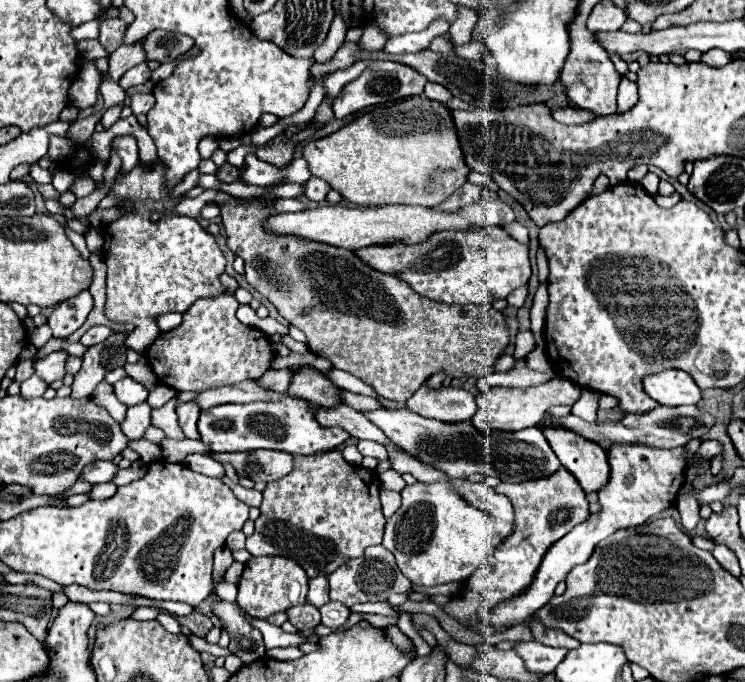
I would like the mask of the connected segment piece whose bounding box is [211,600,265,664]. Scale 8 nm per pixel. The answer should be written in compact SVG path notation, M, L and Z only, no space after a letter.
M217 600L211 604L211 612L223 622L223 630L229 632L231 636L229 650L235 656L239 656L245 664L265 656L265 644L261 632L247 622L247 618L239 612L235 604Z

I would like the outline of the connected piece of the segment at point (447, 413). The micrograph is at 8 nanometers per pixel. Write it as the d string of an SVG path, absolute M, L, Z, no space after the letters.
M421 386L419 392L407 400L407 406L425 418L435 418L447 424L471 420L477 410L473 394L449 386L441 386L439 390L427 390Z

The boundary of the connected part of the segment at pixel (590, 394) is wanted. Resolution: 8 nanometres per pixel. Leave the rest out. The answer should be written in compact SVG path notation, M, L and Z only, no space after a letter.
M583 388L581 390L581 398L573 404L571 408L571 414L587 420L587 422L595 422L597 418L597 400L599 400L599 392L593 392L593 390L587 390Z

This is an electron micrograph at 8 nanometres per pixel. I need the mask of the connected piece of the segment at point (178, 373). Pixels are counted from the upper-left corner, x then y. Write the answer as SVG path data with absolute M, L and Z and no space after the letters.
M231 294L203 298L183 314L181 326L163 332L145 354L159 382L175 388L177 392L201 392L207 388L261 378L263 372L271 370L275 352L269 338L261 330L239 322L235 316L237 308L239 302Z

